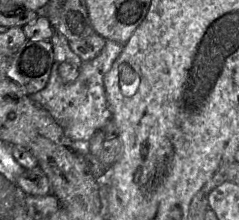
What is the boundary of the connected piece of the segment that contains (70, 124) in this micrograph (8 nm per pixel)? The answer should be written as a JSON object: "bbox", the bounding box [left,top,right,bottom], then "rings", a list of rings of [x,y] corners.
{"bbox":[31,40,123,141],"rings":[[[106,40],[103,49],[95,58],[82,63],[77,79],[71,83],[62,80],[58,72],[59,64],[55,61],[45,88],[31,95],[39,105],[49,111],[72,141],[90,141],[95,132],[103,129],[112,118],[105,96],[104,75],[120,55],[122,47],[123,45],[116,41]]]}

